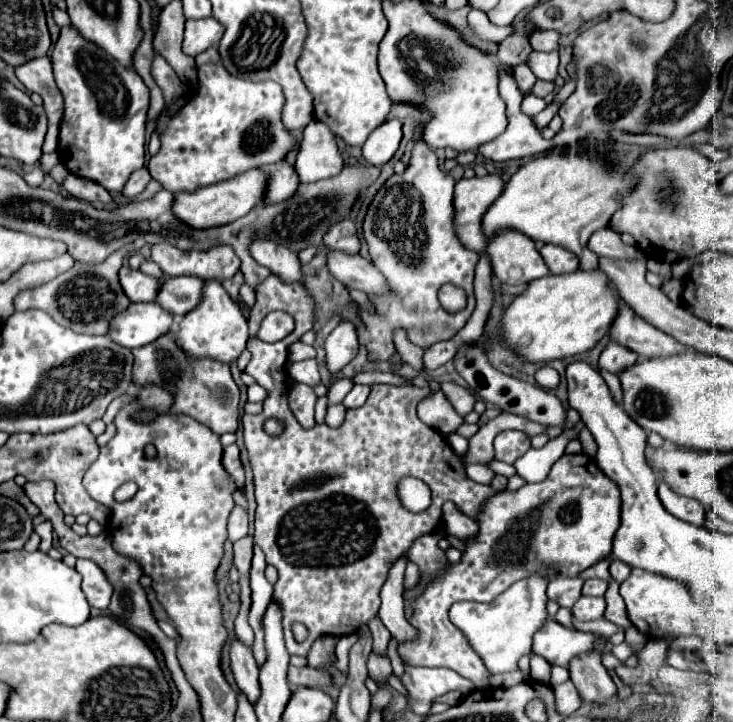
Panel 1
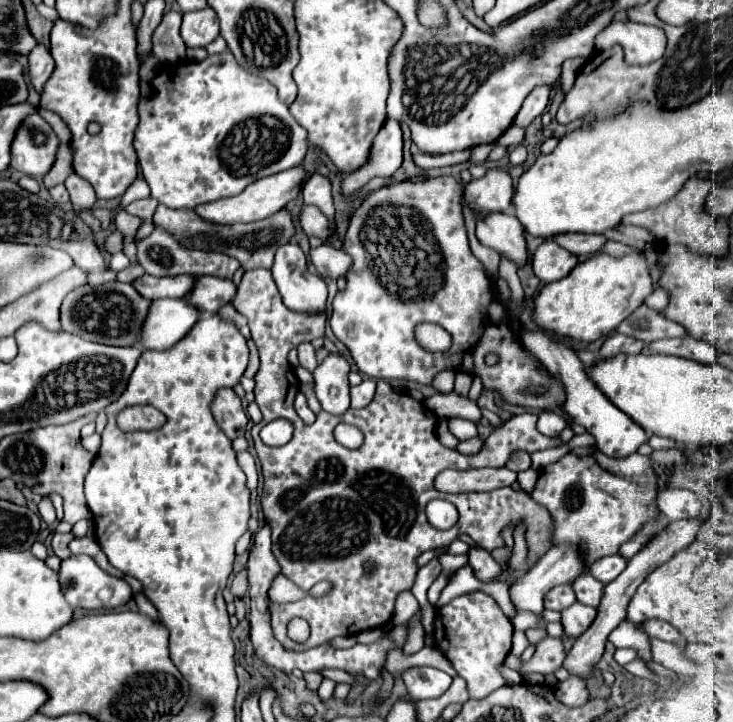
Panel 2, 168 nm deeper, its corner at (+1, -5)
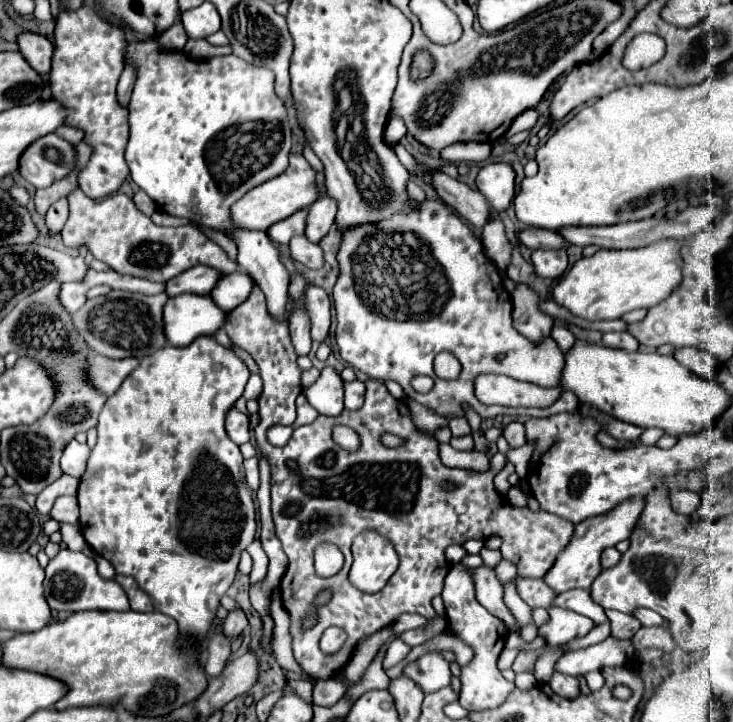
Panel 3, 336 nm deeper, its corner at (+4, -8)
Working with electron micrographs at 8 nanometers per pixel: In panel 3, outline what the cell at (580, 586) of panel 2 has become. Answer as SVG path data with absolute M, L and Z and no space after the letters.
M567 590L567 592L561 592L557 596L557 600L553 600L553 606L557 608L567 608L567 610L573 610L577 614L583 614L587 618L591 618L595 624L601 624L601 622L607 622L607 616L603 612L603 608L599 604L593 602L589 590Z

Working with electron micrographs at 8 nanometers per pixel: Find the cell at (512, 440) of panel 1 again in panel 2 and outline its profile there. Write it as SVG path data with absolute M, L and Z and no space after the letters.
M516 451L516 453L512 453L512 457L508 459L508 465L506 465L506 469L510 469L510 471L526 471L526 469L530 469L532 467L532 461L530 461L530 455L528 453L524 453L524 451Z

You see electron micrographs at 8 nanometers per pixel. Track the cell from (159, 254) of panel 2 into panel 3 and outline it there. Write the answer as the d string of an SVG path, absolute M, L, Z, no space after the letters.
M77 188L67 196L67 200L69 220L61 230L63 244L75 250L79 246L85 246L97 260L105 262L111 270L119 274L139 276L153 282L167 282L173 276L199 264L213 266L223 274L231 274L237 270L237 262L233 262L227 252L215 242L211 242L203 232L193 226L155 226L151 218L139 212L135 202L121 192L101 200L93 200L85 196L81 188Z

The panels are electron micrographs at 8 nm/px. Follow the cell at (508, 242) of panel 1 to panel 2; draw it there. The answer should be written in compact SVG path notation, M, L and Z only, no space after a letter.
M492 213L480 219L476 223L476 237L500 257L512 261L518 269L522 269L530 259L524 229L512 213Z

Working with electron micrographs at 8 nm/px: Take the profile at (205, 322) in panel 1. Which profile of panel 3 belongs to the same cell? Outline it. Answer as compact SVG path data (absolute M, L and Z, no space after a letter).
M199 336L197 340L193 340L193 344L189 344L189 348L165 346L161 350L145 356L141 360L139 368L105 402L101 416L99 416L99 426L97 426L99 440L97 440L95 448L91 450L87 470L81 476L79 492L77 492L77 502L79 502L79 510L81 510L79 528L81 528L85 542L97 554L107 558L113 564L115 572L135 578L139 588L145 594L149 594L149 598L153 600L155 610L175 618L179 622L179 630L195 634L203 646L207 640L207 632L211 628L211 620L215 618L215 610L219 606L219 600L227 592L227 588L231 586L231 582L237 574L239 556L255 538L255 506L253 506L253 498L251 498L253 490L249 488L249 484L245 480L243 456L239 452L239 446L233 440L229 440L229 436L225 432L227 410L231 406L235 406L235 402L241 398L243 388L249 380L249 374L251 374L249 368L235 356L235 352L231 348L223 348L221 344L217 344L209 336Z

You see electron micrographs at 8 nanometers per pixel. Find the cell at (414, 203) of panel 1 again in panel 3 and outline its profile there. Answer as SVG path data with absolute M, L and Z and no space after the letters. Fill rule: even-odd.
M425 200L421 208L411 214L395 214L379 224L363 224L351 228L341 238L341 250L337 254L341 274L333 288L333 302L337 312L337 344L345 362L365 372L375 380L395 380L401 384L409 398L427 406L439 416L455 418L465 416L461 404L469 404L481 418L495 418L503 414L549 418L559 412L577 412L581 402L573 392L561 392L561 396L549 408L507 408L485 406L473 394L473 380L477 374L505 374L515 380L531 382L541 388L555 388L561 382L563 352L553 338L533 344L525 340L511 324L511 294L503 284L499 268L485 256L481 240L473 230L441 200ZM443 350L457 356L463 370L457 380L441 380L433 372L433 358ZM497 356L505 356L505 364L499 364ZM417 374L431 376L435 386L431 392L421 394L411 388L411 378Z

